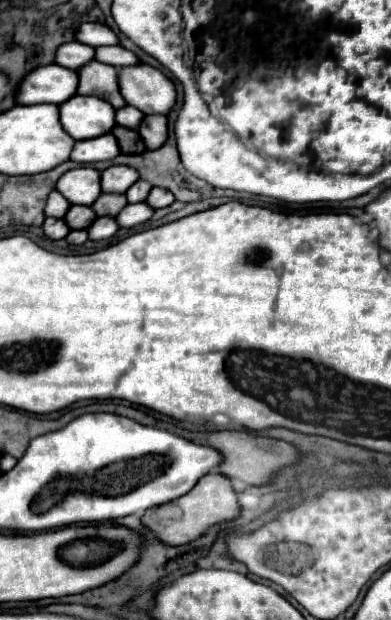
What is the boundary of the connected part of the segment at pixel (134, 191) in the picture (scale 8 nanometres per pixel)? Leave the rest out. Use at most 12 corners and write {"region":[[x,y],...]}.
{"region":[[138,181],[126,191],[128,203],[146,201],[152,185]]}

